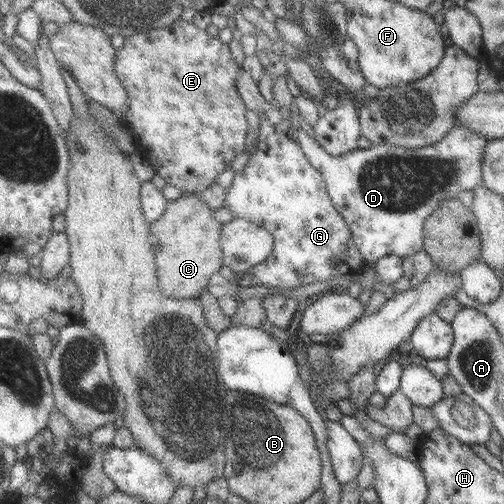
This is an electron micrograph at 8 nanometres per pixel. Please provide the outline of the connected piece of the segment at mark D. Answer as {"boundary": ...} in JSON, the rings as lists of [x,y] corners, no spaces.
{"boundary":[[[464,127],[453,128],[444,139],[423,148],[408,149],[381,144],[370,146],[368,149],[357,148],[341,157],[333,156],[329,151],[325,151],[317,138],[309,136],[305,130],[298,130],[297,136],[301,148],[304,148],[313,166],[324,173],[329,196],[335,208],[347,220],[357,247],[368,263],[376,264],[390,255],[407,259],[411,258],[415,252],[425,250],[425,223],[433,211],[437,210],[443,201],[457,198],[463,190],[473,191],[475,187],[485,185],[483,157],[491,140]]]}

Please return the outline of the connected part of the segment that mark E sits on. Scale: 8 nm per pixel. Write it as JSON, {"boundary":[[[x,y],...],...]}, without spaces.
{"boundary":[[[181,19],[166,28],[126,38],[125,44],[116,53],[117,74],[131,98],[123,120],[136,134],[144,160],[167,180],[167,184],[183,189],[185,194],[200,194],[215,184],[219,175],[231,167],[237,155],[249,147],[249,109],[237,89],[237,78],[242,68],[233,56],[229,44],[223,44],[197,24]]]}

